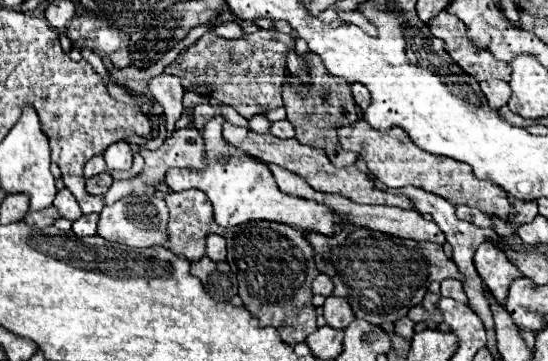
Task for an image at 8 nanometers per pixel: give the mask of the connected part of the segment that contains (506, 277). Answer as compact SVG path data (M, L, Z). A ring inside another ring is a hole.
M483 242L477 248L475 268L477 268L483 284L489 288L489 292L495 296L495 300L499 304L505 302L511 282L521 276L517 266L507 260L505 252L491 242Z

